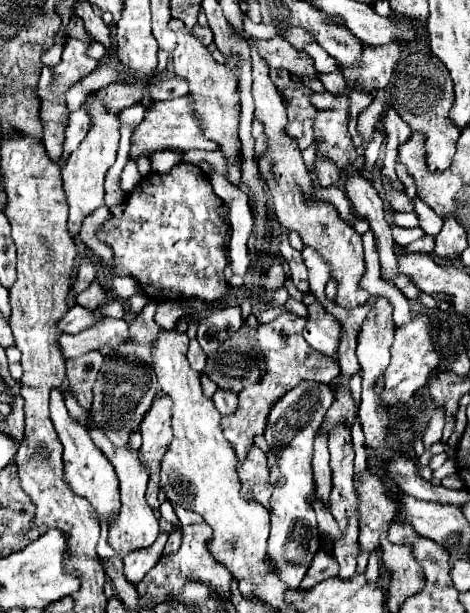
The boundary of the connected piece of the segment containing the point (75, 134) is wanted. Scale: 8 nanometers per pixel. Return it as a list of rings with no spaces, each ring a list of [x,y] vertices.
[[[82,107],[78,111],[74,111],[68,119],[68,127],[66,127],[66,139],[64,139],[64,149],[62,149],[62,157],[58,161],[60,169],[64,169],[66,159],[70,157],[70,153],[80,145],[80,141],[86,137],[86,127],[90,127],[90,115],[86,115],[86,111],[82,111]]]

